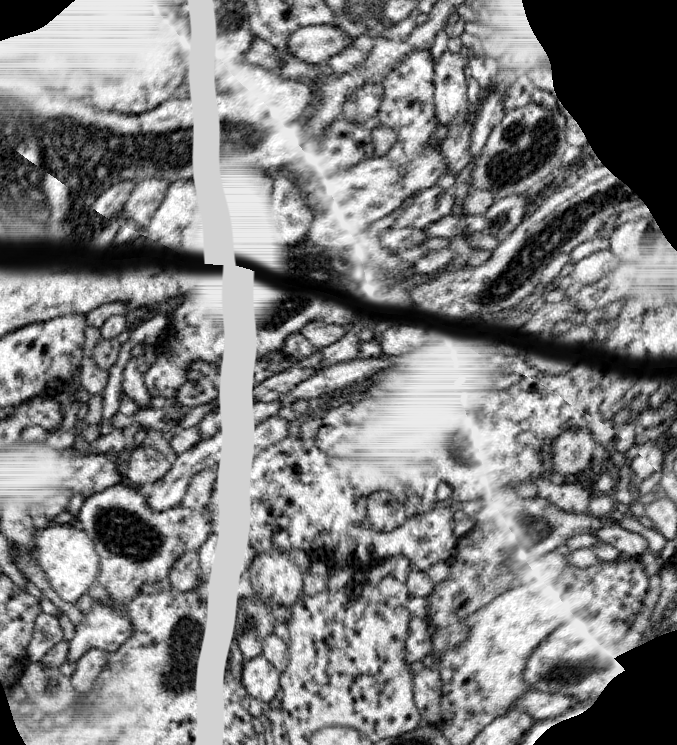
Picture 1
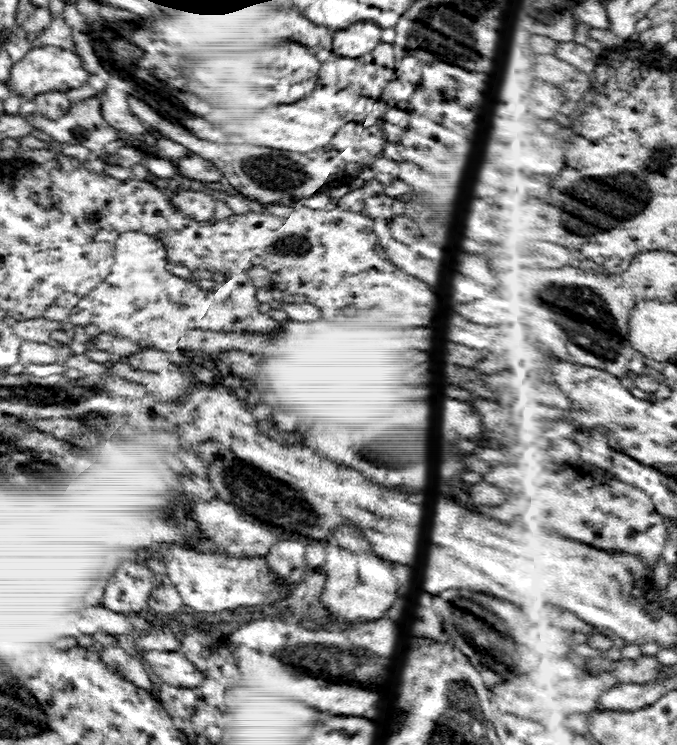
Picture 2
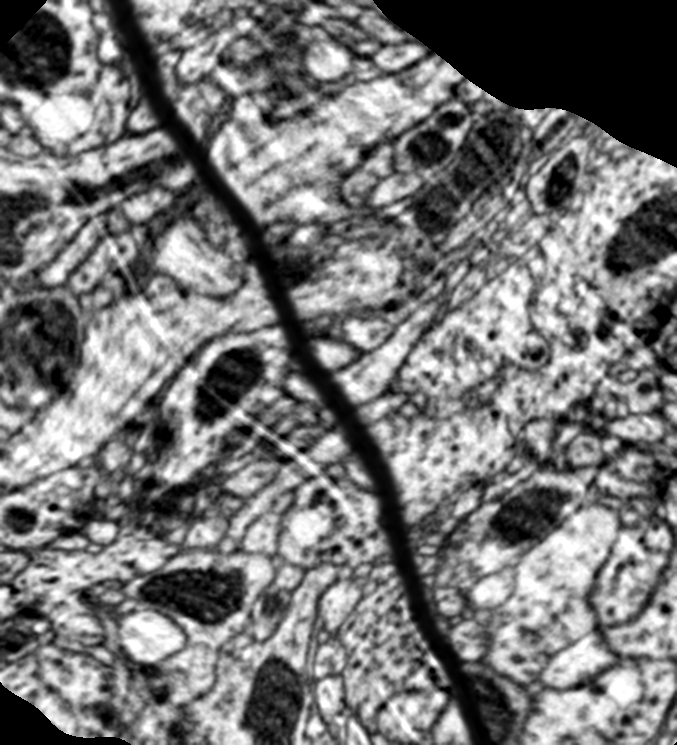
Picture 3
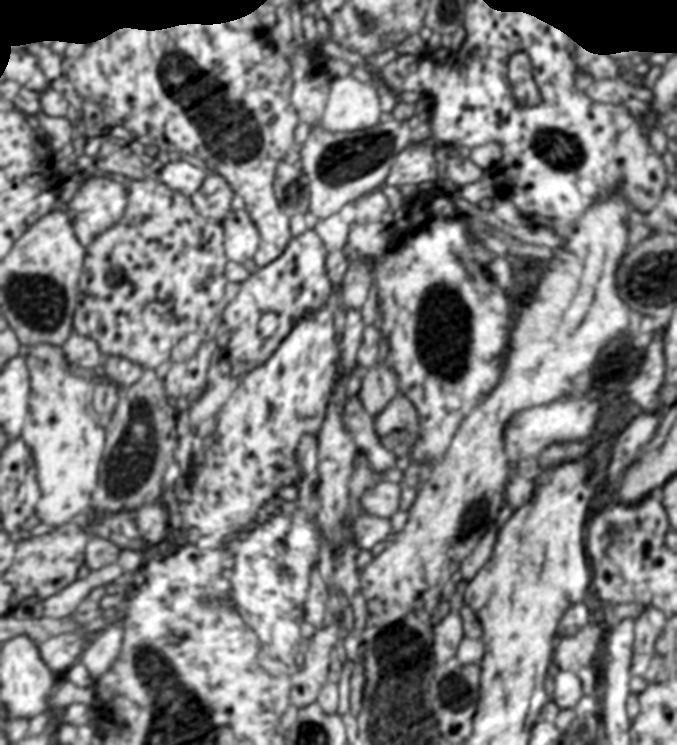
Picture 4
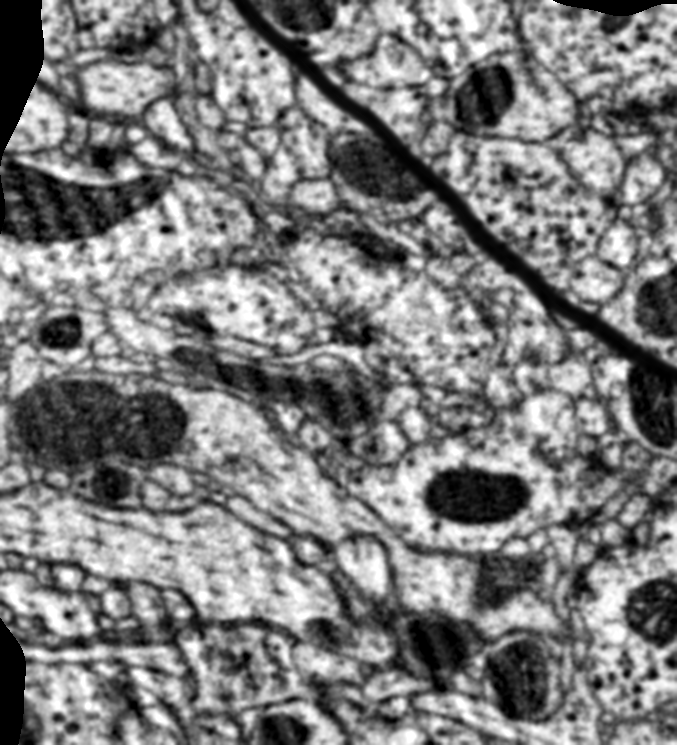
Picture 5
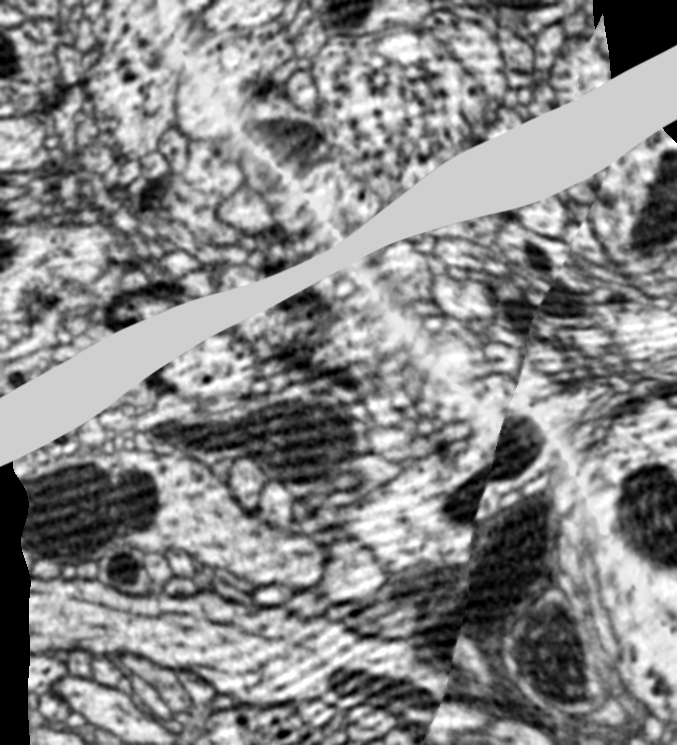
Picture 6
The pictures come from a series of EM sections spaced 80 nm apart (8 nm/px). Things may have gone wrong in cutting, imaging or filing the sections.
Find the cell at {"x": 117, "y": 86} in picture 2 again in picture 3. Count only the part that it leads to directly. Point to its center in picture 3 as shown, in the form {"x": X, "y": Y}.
{"x": 647, "y": 429}

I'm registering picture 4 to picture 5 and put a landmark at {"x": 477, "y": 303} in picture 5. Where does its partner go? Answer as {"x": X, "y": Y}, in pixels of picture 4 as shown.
{"x": 266, "y": 342}

